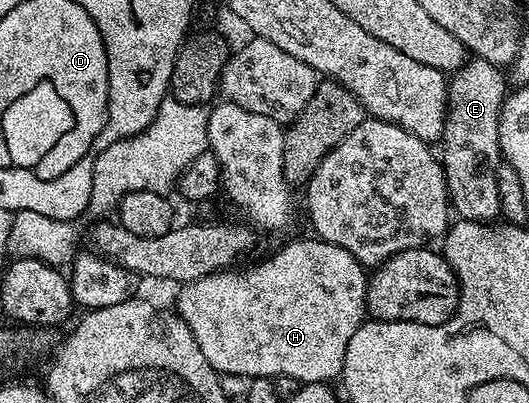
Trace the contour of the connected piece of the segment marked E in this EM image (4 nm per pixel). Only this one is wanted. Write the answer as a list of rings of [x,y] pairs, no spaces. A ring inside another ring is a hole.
[[[469,58],[466,59],[464,66],[452,73],[447,80],[449,110],[445,114],[445,130],[439,141],[440,147],[445,147],[442,152],[439,152],[441,169],[445,171],[452,211],[462,220],[470,220],[480,224],[496,221],[501,216],[499,182],[497,181],[497,169],[503,163],[499,138],[500,114],[503,103],[501,72],[502,69],[498,65],[478,58]]]

